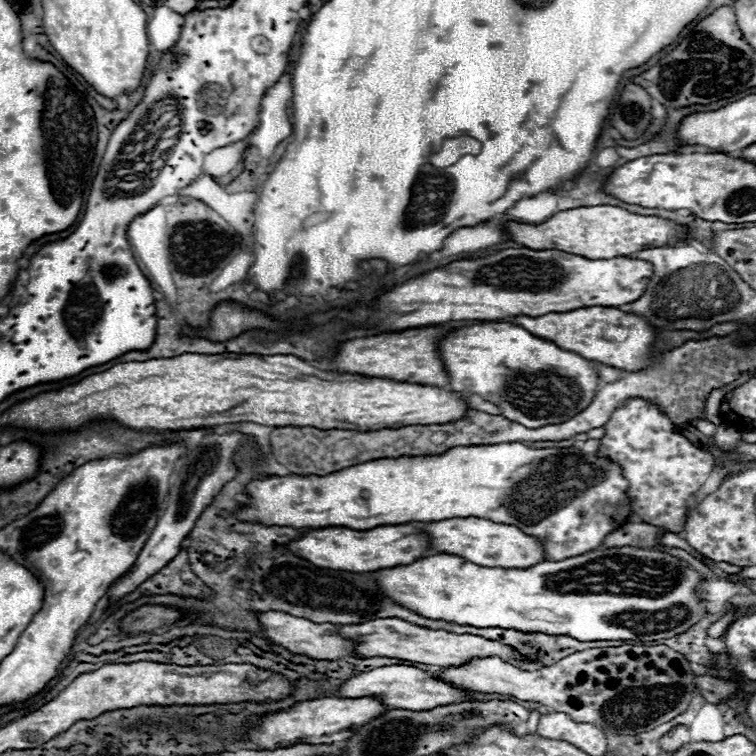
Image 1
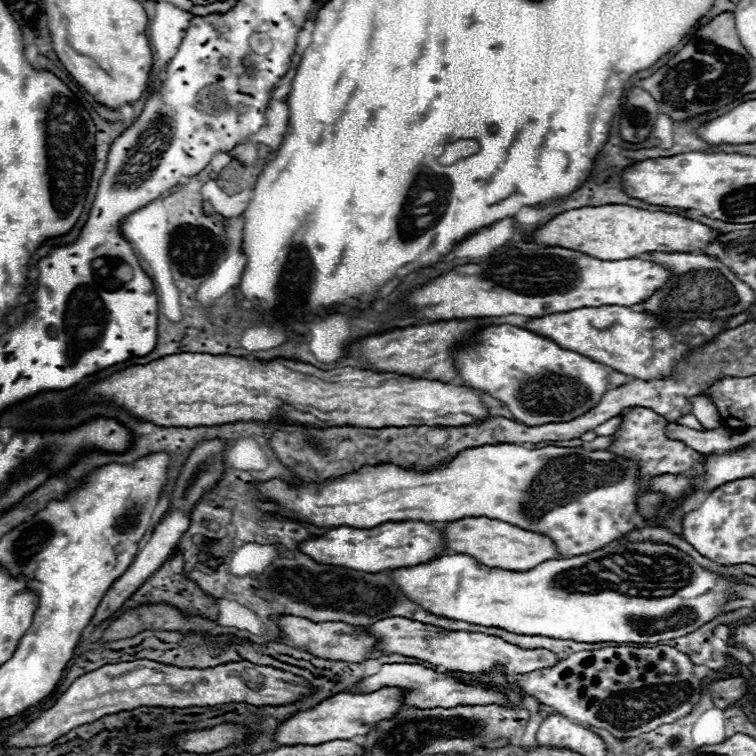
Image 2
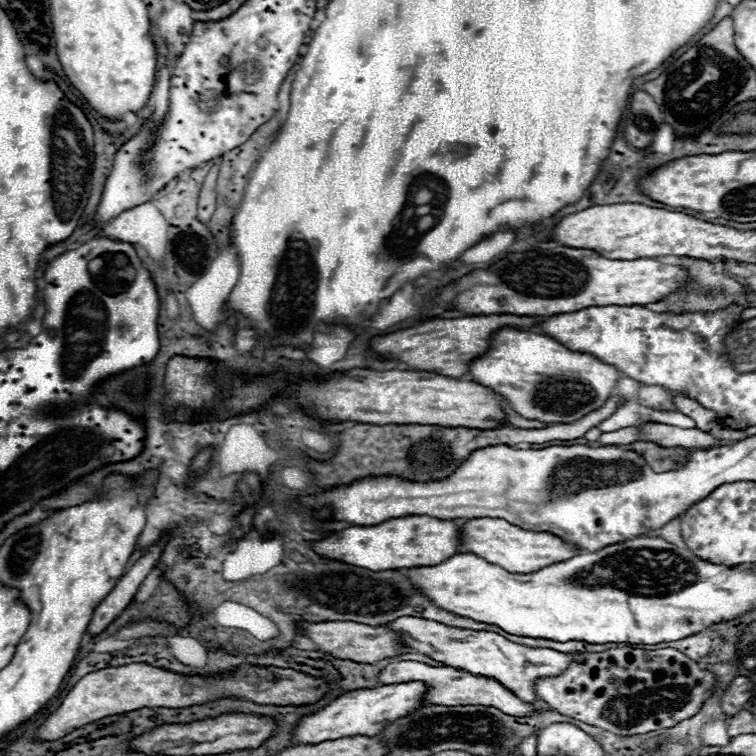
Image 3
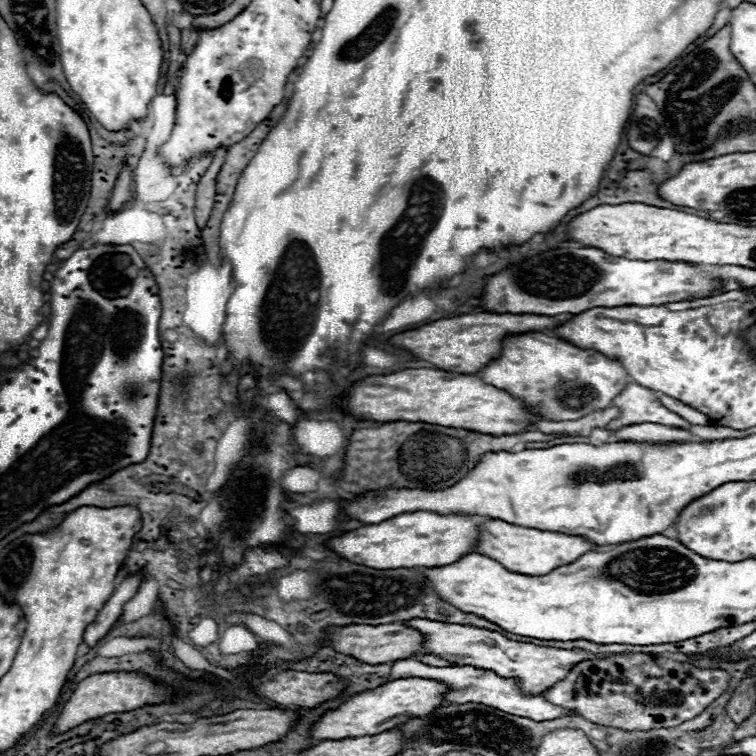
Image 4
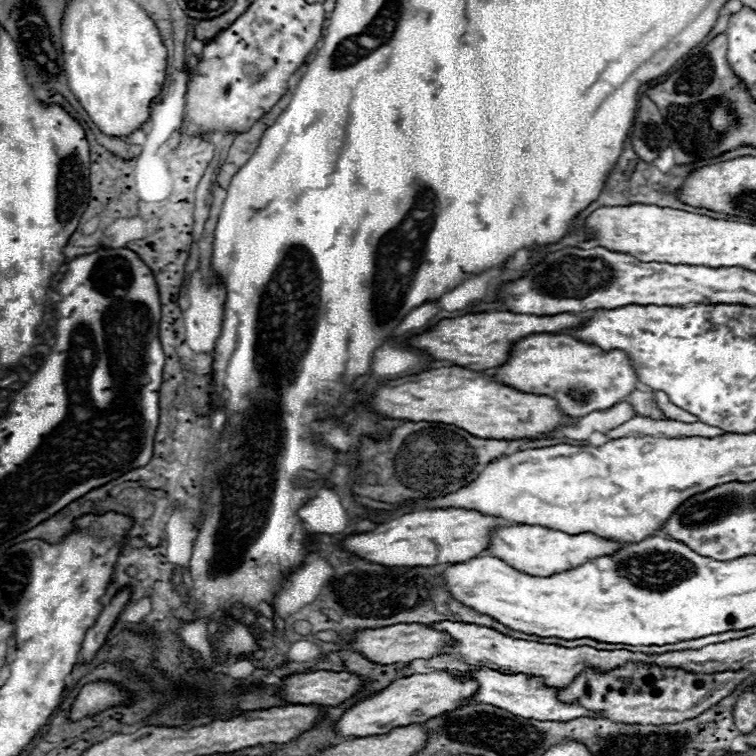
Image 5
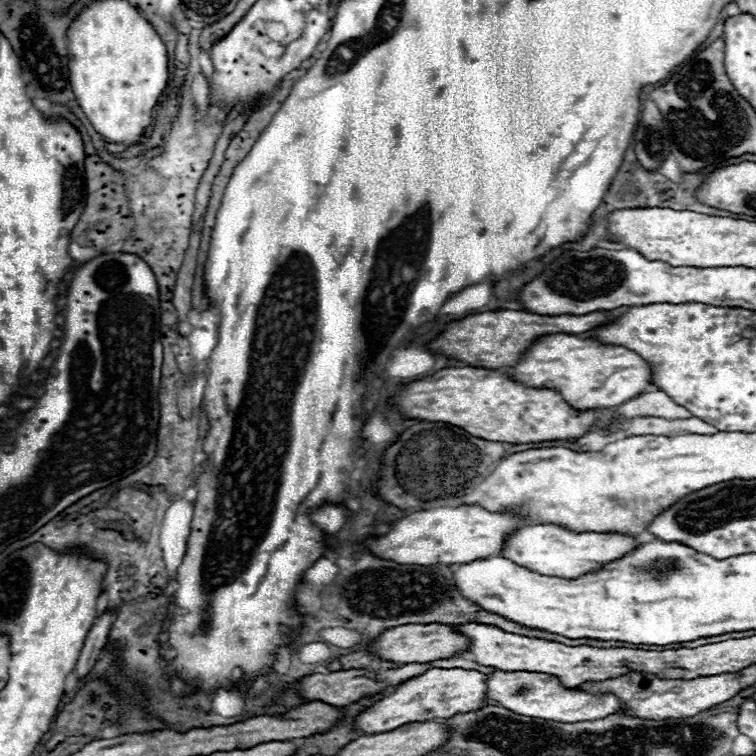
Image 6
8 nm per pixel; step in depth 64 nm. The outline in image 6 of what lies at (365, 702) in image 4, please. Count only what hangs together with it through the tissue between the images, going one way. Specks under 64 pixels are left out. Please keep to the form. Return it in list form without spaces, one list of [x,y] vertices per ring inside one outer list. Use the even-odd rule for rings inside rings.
[[[432,668],[420,676],[410,678],[408,682],[398,684],[388,696],[364,708],[354,718],[354,728],[366,734],[380,734],[380,730],[394,730],[396,726],[402,726],[408,722],[450,718],[452,714],[458,714],[458,712],[478,710],[480,706],[484,706],[484,690],[486,690],[484,678],[486,676],[482,672],[474,672],[474,670]]]

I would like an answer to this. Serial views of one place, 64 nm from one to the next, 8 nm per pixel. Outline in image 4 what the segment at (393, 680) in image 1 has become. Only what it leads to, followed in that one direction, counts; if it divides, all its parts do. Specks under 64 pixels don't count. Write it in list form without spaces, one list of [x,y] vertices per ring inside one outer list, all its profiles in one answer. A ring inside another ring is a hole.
[[[398,660],[392,664],[390,668],[390,680],[396,678],[428,678],[428,680],[436,680],[436,682],[444,682],[448,686],[448,692],[444,694],[444,700],[448,704],[484,704],[484,706],[492,706],[498,708],[506,714],[514,714],[514,716],[522,716],[522,718],[532,718],[532,720],[552,720],[558,716],[568,716],[568,710],[560,710],[560,706],[552,706],[548,700],[544,700],[540,694],[538,696],[522,696],[518,690],[518,682],[516,680],[504,680],[496,674],[492,674],[490,670],[476,670],[470,666],[444,666],[444,668],[436,668],[436,666],[426,666],[418,660]]]

